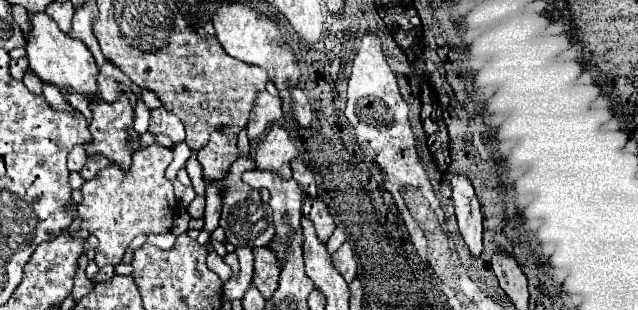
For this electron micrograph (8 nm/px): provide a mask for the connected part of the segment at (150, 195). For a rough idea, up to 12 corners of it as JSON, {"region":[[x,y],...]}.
{"region":[[161,145],[109,163],[83,187],[97,267],[121,263],[177,209]]}

